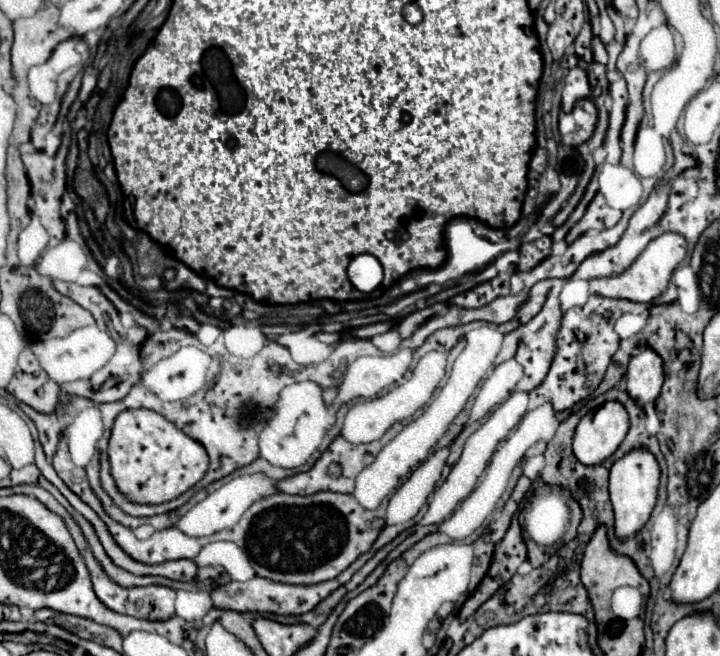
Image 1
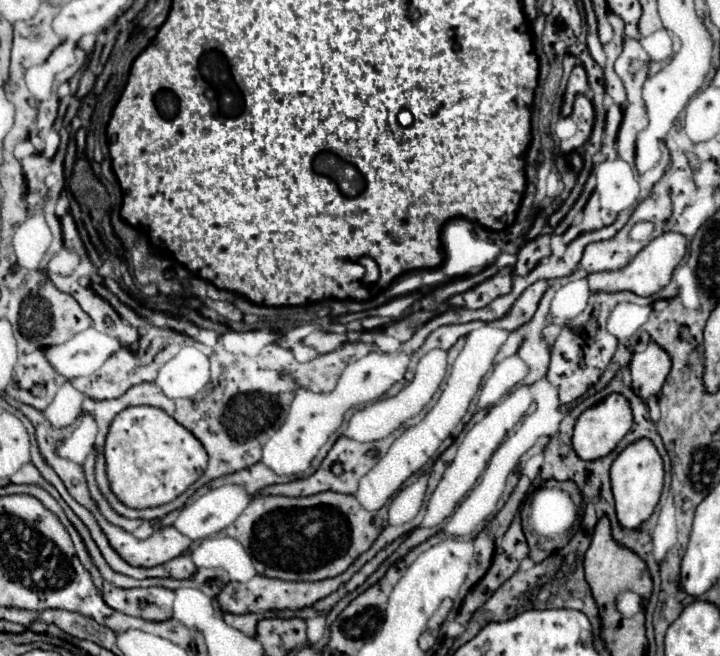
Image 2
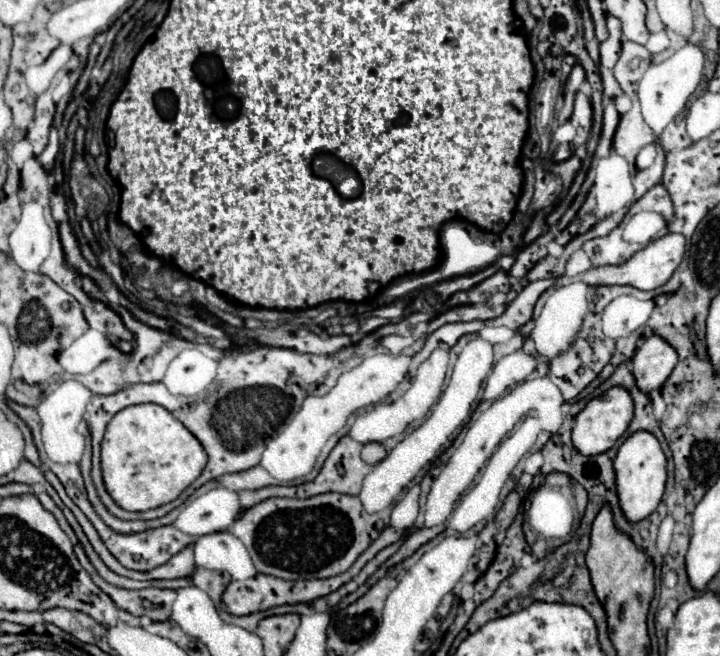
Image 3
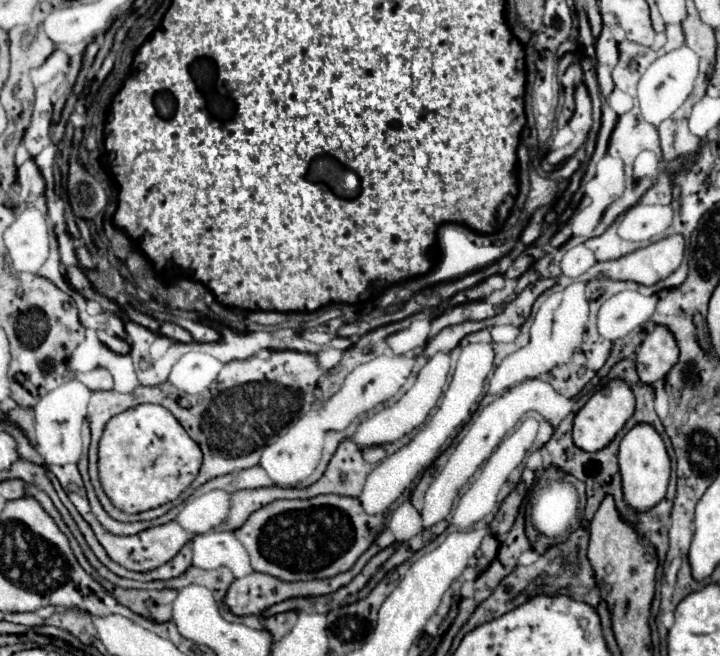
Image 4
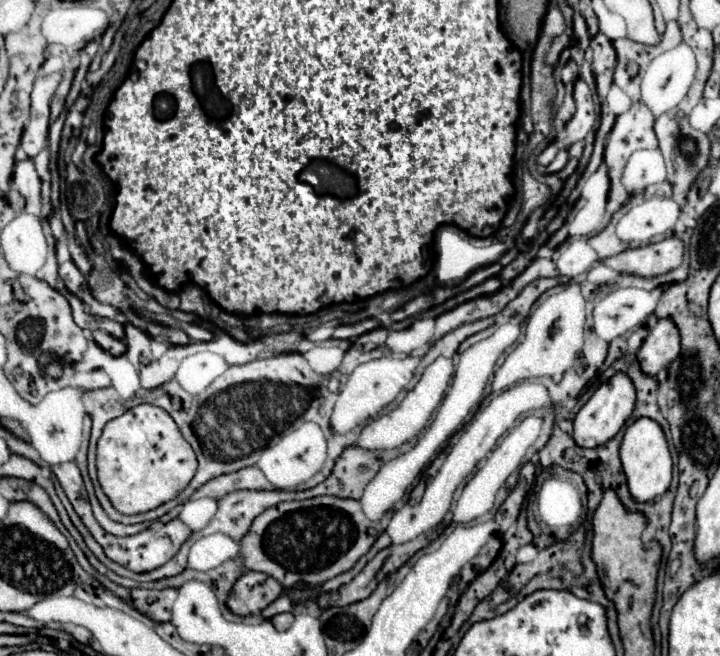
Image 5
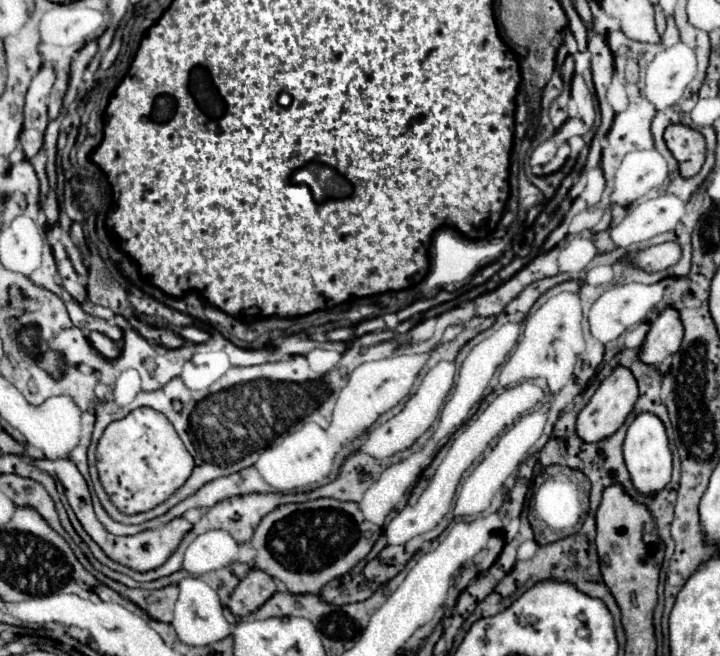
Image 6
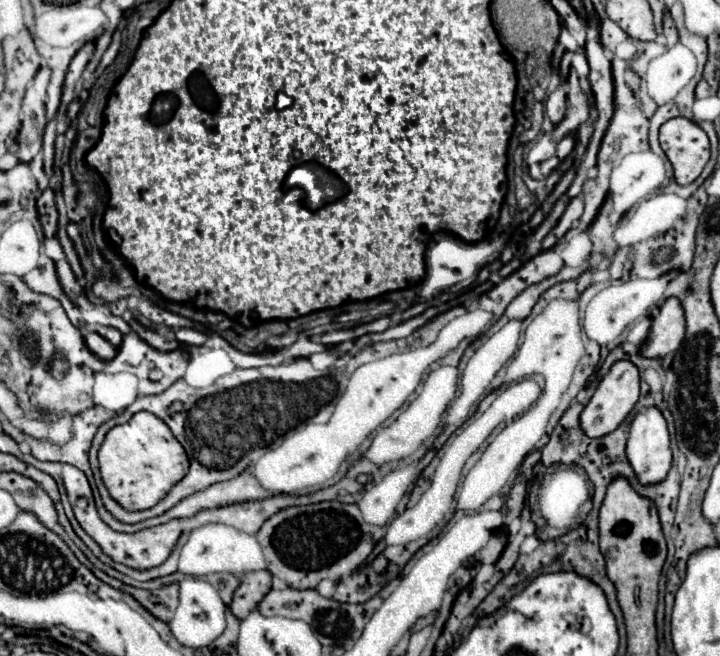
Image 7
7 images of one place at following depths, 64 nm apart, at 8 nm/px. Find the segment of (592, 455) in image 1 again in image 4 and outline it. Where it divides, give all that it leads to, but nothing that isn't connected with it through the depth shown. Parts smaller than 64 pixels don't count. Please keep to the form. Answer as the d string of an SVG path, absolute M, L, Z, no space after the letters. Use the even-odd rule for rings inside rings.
M612 380L606 388L598 390L586 402L586 406L576 414L574 430L572 430L574 444L584 452L598 452L598 450L606 448L614 440L614 436L624 428L624 424L628 422L632 412L634 412L632 390L628 388L628 384L620 384L620 380Z

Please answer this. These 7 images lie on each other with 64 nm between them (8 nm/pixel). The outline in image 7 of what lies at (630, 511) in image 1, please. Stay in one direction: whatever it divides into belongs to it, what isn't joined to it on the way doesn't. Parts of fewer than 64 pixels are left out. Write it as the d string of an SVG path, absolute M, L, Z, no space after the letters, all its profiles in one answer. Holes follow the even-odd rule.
M648 408L644 414L636 414L632 424L630 424L630 434L628 434L628 444L626 444L626 458L630 466L636 472L636 478L644 486L660 484L670 466L672 466L672 450L670 450L670 434L664 416L660 414L658 408Z

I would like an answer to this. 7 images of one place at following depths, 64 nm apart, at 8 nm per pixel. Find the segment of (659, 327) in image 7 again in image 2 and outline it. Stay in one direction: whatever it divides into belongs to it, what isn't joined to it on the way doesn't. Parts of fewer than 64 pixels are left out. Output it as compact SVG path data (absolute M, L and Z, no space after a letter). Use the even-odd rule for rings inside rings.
M648 344L646 350L638 352L630 360L630 374L632 374L632 390L642 398L648 400L656 396L670 372L668 354L658 344Z

